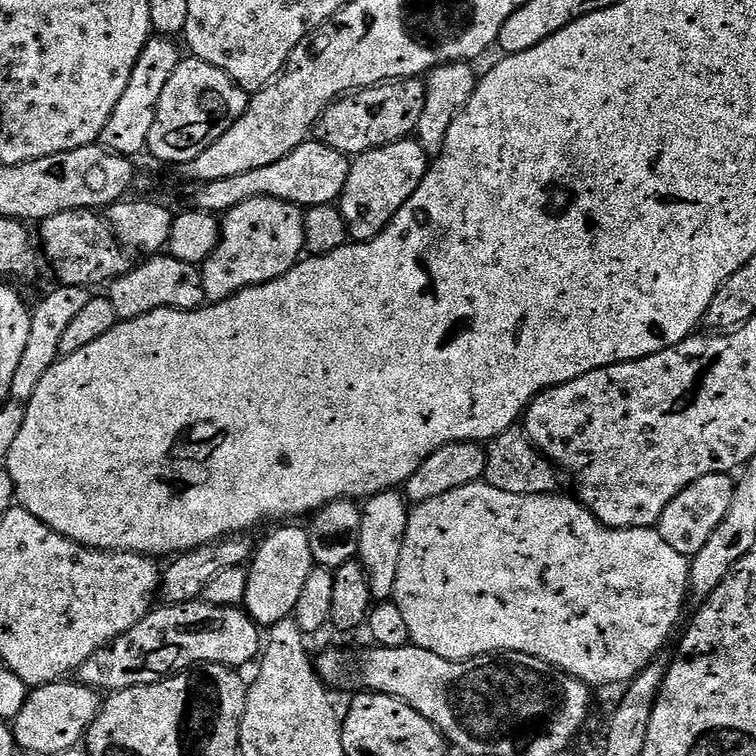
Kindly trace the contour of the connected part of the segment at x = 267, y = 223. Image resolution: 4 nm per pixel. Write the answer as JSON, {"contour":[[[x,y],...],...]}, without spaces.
{"contour":[[[269,196],[250,198],[223,213],[218,246],[214,246],[210,258],[200,268],[204,299],[209,304],[217,304],[250,286],[274,282],[298,263],[303,252],[302,209]]]}

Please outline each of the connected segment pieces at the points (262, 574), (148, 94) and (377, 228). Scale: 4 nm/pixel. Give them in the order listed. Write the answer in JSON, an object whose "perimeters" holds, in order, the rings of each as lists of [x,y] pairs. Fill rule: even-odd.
{"perimeters":[[[[280,526],[264,541],[259,541],[254,555],[247,565],[248,581],[242,605],[248,617],[258,626],[271,626],[289,619],[298,606],[302,586],[314,567],[310,554],[310,538],[303,527]]],[[[159,34],[153,35],[152,39],[146,42],[138,63],[134,66],[134,74],[130,74],[126,91],[122,93],[118,106],[114,106],[114,114],[110,114],[110,119],[100,135],[98,143],[107,152],[136,158],[140,151],[143,153],[147,149],[150,129],[154,127],[154,114],[158,114],[158,98],[162,98],[162,90],[166,90],[170,74],[178,70],[182,59],[182,53],[176,43],[175,39]]],[[[414,138],[399,140],[390,146],[382,146],[355,157],[344,192],[338,201],[342,218],[346,218],[349,237],[356,242],[378,238],[378,234],[388,228],[398,210],[402,210],[410,194],[418,190],[422,178],[428,172],[429,163],[429,156]]]]}

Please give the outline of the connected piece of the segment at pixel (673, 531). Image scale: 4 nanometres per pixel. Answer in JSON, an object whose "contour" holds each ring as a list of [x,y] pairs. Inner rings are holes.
{"contour":[[[727,472],[718,474],[706,474],[706,478],[698,478],[698,482],[690,482],[666,510],[662,510],[662,518],[658,525],[658,530],[662,534],[662,539],[670,545],[673,550],[678,550],[678,554],[689,558],[698,554],[702,546],[722,526],[722,518],[730,511],[730,502],[734,502],[734,490],[736,480]]]}

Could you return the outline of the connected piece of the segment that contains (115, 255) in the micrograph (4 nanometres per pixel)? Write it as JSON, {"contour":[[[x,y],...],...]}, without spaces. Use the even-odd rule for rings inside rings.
{"contour":[[[90,208],[62,210],[62,214],[54,214],[54,218],[39,221],[38,228],[38,244],[43,259],[52,263],[52,268],[60,279],[57,281],[63,287],[92,288],[96,284],[107,286],[134,266],[133,253],[118,243],[114,230],[99,211]]]}

